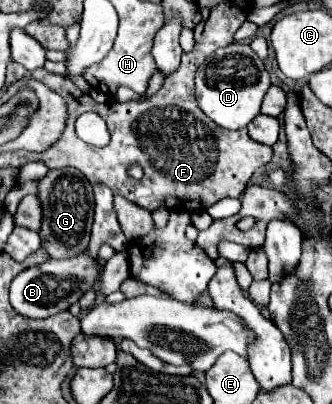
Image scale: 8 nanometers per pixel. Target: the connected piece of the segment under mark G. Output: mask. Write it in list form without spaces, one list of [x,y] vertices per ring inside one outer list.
[[[63,167],[63,169],[51,169],[39,183],[37,183],[37,199],[43,209],[43,221],[41,221],[41,241],[47,253],[53,259],[65,259],[81,253],[89,245],[91,225],[93,225],[93,187],[79,173],[75,167]]]

